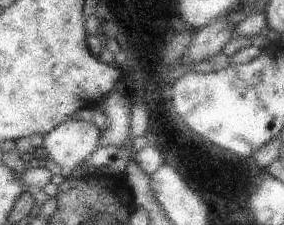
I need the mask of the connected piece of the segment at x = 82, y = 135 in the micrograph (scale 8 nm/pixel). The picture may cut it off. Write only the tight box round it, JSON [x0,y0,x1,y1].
[42,119,101,176]

